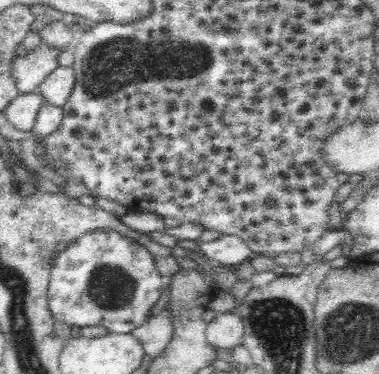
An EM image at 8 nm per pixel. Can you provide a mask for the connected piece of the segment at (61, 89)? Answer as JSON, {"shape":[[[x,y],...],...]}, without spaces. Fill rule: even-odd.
{"shape":[[[58,67],[33,92],[44,96],[46,102],[61,107],[72,91],[74,80],[72,67]]]}

